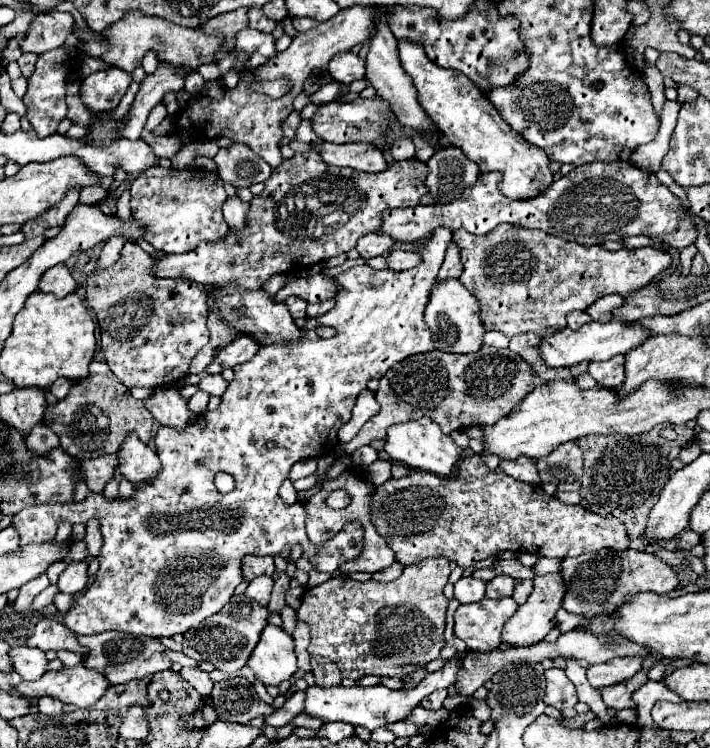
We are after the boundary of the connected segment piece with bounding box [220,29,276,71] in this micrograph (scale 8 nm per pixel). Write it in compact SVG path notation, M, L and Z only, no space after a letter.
M244 29L236 35L236 47L234 47L234 53L230 53L220 65L224 67L224 71L232 69L234 67L234 61L240 53L246 53L246 55L252 55L252 53L260 53L264 57L274 57L276 55L276 49L274 49L274 37L268 35L268 33L260 33L260 31L254 31L254 29Z

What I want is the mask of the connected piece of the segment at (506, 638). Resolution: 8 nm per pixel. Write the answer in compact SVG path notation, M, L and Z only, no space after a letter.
M548 573L548 575L540 575L534 577L534 591L530 593L528 601L524 605L520 605L516 609L516 613L508 619L508 623L504 625L502 631L502 643L510 645L510 647L524 647L524 645L534 645L538 641L542 641L548 631L554 627L556 619L556 611L562 605L562 597L564 597L564 581L560 577L560 573Z

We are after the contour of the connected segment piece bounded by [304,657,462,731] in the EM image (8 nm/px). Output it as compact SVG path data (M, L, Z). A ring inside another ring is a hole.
M452 657L450 661L446 661L446 665L430 675L426 675L418 687L410 689L410 691L392 691L384 685L376 685L376 687L360 687L360 685L354 685L354 687L330 687L330 689L324 689L324 687L308 687L306 689L306 699L304 699L304 715L308 717L316 717L324 723L330 723L330 721L344 721L344 723L352 723L352 725L362 725L366 729L376 729L376 727L384 727L386 723L394 723L394 721L402 721L410 711L412 707L416 707L426 695L430 695L434 689L444 689L444 687L450 687L454 681L456 681L456 675L462 667L462 659L460 657Z

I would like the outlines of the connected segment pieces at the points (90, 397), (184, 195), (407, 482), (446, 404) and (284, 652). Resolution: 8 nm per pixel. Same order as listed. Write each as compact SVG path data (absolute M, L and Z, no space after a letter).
M104 361L90 363L90 375L72 385L62 401L46 409L44 423L60 437L60 449L78 461L116 453L128 431L136 431L144 443L154 437L154 417L144 409L142 401L134 399L124 383L112 375Z
M150 167L132 181L130 193L132 217L146 229L146 241L164 253L188 253L202 241L214 243L228 233L228 225L222 217L222 205L228 195L222 179L212 171L198 167L184 171Z
M480 455L464 457L458 463L456 475L448 477L426 471L410 471L400 479L390 477L372 493L372 525L388 539L388 545L394 549L396 559L402 565L418 563L430 555L442 555L466 569L500 551L528 551L532 555L564 559L598 551L602 547L624 551L630 545L626 527L618 519L600 517L580 505L564 505L556 497L546 495L540 485L516 481L500 469L494 473L484 465Z
M484 345L472 355L442 351L412 355L396 363L380 379L380 387L376 391L380 411L364 423L360 433L350 443L344 443L342 447L352 455L358 447L368 445L370 439L384 439L390 425L420 417L434 419L446 435L472 425L490 425L508 415L530 391L542 383L544 379L540 379L532 367L510 349Z
M266 625L260 643L256 645L256 651L252 651L246 665L264 685L278 687L282 681L288 681L296 673L292 637L288 637L282 627Z

